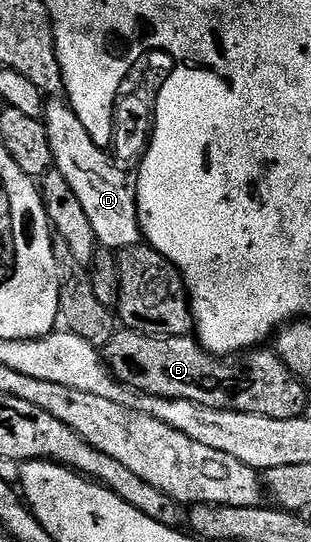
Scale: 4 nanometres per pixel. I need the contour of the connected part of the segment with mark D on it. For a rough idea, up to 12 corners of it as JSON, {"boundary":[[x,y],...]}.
{"boundary":[[61,97],[45,104],[53,167],[98,244],[142,242],[128,174]]}

